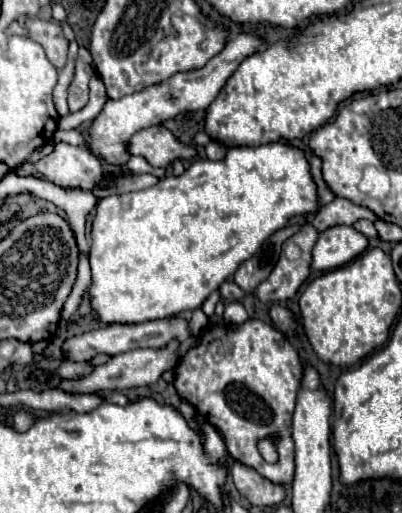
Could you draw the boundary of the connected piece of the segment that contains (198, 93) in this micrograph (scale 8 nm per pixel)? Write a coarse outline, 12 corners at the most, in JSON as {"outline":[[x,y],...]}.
{"outline":[[231,38],[203,68],[109,100],[89,148],[111,164],[141,128],[205,110],[265,40]]}

